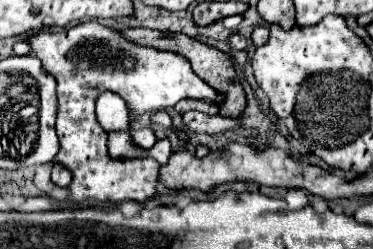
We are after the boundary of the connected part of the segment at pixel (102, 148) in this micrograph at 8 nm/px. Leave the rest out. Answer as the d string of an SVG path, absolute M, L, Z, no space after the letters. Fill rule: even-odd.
M82 22L60 34L38 32L28 38L28 44L40 58L44 70L50 72L58 84L56 134L60 138L60 152L54 162L72 172L66 196L74 202L88 198L100 202L146 202L152 198L156 194L160 164L151 157L116 160L108 156L108 132L98 124L94 112L96 96L100 96L100 92L116 92L124 98L130 116L142 116L146 112L172 108L182 98L216 102L216 92L192 72L184 56L132 44L124 40L120 30L112 30L100 22Z

